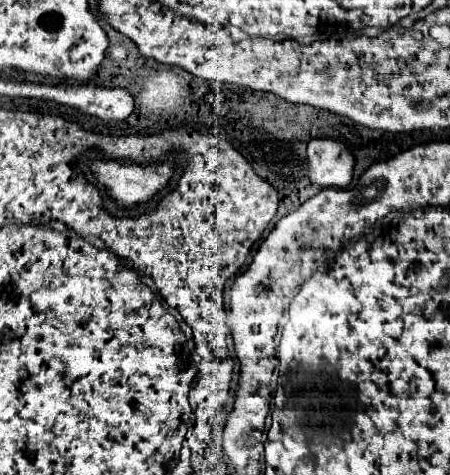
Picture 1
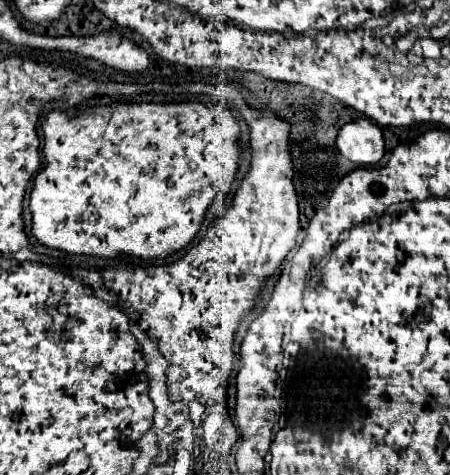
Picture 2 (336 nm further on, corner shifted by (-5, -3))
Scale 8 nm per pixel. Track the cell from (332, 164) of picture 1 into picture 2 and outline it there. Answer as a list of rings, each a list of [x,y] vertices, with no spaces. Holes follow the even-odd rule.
[[[368,119],[348,123],[340,129],[336,137],[336,147],[344,159],[356,165],[376,165],[384,155],[382,131]]]

